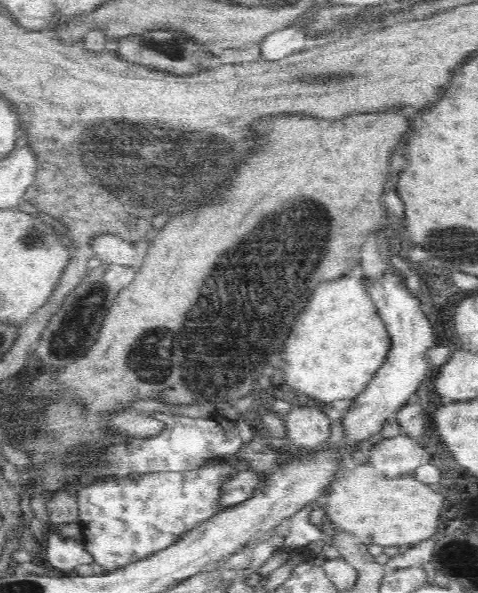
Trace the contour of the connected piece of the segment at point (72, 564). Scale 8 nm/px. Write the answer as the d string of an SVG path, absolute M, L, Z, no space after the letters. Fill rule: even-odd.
M51 533L45 549L46 562L56 569L72 572L79 564L92 564L93 555L87 552L81 540Z

